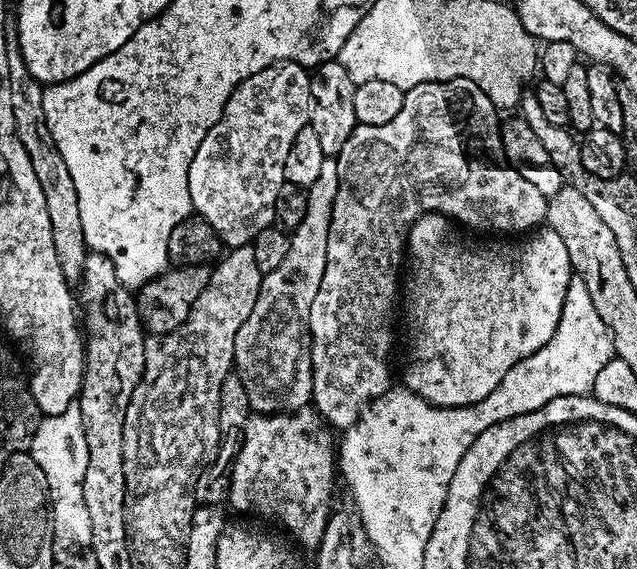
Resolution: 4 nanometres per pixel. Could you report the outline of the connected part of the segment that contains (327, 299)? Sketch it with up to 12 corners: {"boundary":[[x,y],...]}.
{"boundary":[[473,80],[422,82],[337,155],[313,398],[347,431],[392,389],[391,313],[422,214],[534,231]]}

